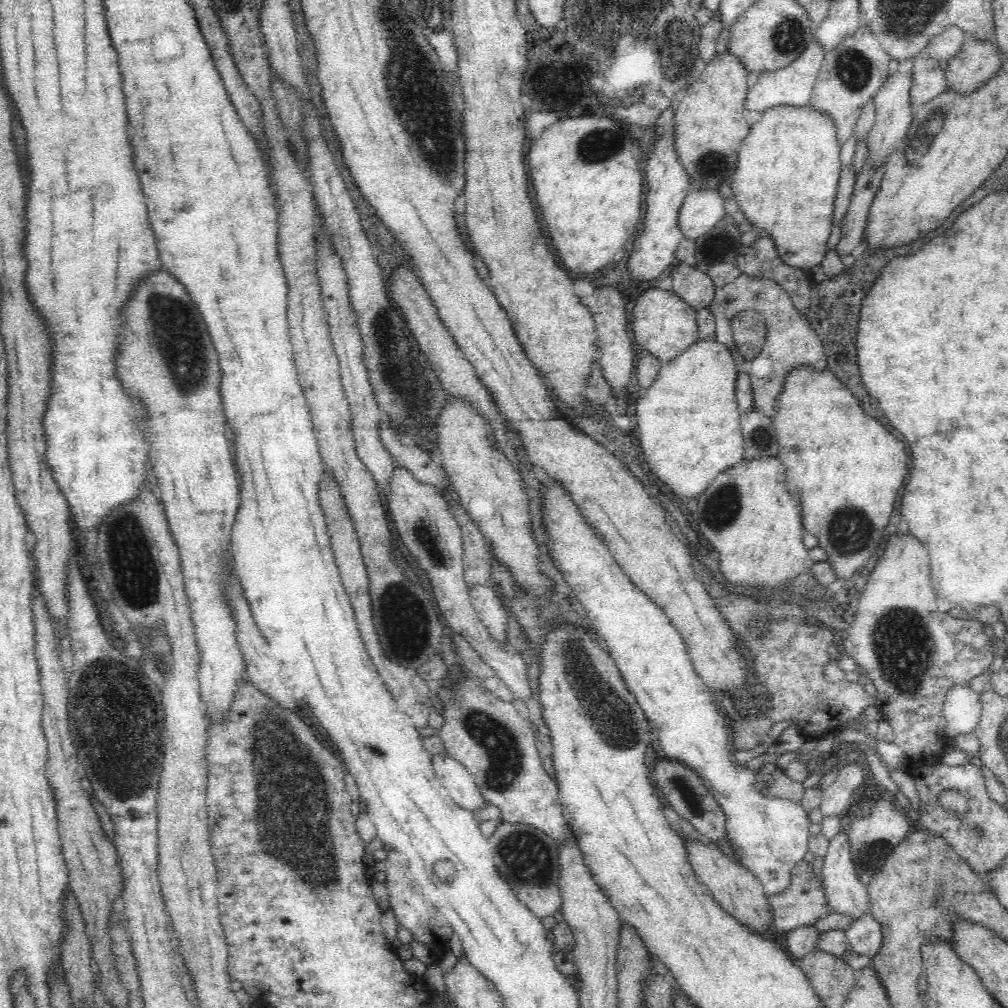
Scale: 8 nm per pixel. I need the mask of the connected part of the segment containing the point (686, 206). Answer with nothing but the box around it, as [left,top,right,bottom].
[678,190,725,239]

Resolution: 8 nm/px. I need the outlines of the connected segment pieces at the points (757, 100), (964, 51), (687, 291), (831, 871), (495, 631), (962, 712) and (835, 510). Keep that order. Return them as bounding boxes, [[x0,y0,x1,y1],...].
[[745,39,825,114],[945,36,1005,93],[671,262,715,308],[821,811,869,920],[468,585,511,649],[943,685,981,738],[771,365,908,585]]

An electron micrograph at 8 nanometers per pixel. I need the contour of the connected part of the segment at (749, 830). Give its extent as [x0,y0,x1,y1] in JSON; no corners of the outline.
[539,477,810,896]

